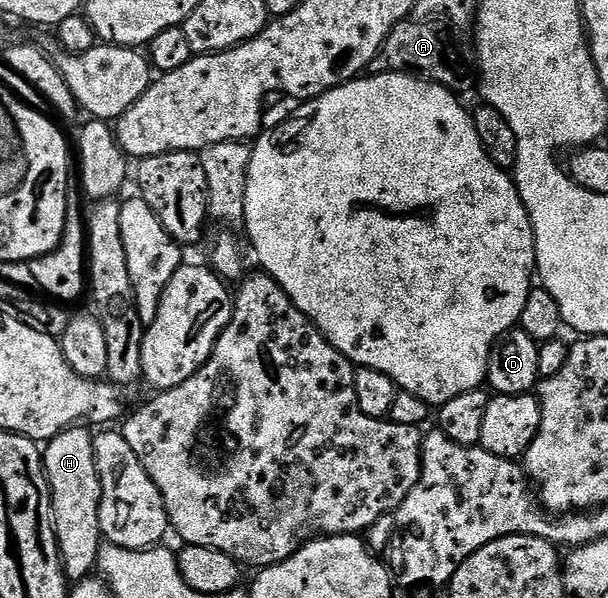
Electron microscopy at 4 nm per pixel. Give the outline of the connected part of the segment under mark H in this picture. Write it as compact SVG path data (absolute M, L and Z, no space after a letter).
M74 425L68 431L61 431L43 447L45 476L53 498L53 528L57 534L61 564L69 581L80 581L94 574L103 544L99 517L101 478L97 472L94 436L81 427L84 426Z

